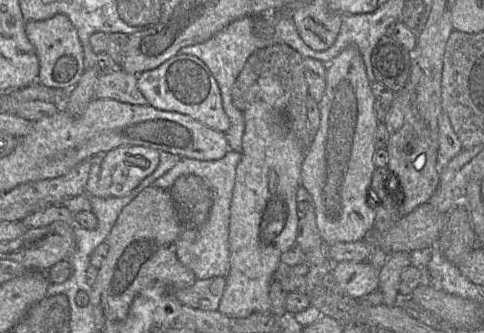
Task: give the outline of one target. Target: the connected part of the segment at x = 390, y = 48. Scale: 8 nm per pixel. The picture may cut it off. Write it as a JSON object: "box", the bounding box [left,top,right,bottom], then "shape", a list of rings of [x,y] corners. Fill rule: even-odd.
{"box":[371,35,410,93],"shape":[[[383,35],[371,55],[375,80],[394,93],[404,88],[410,73],[410,52],[389,35]]]}

